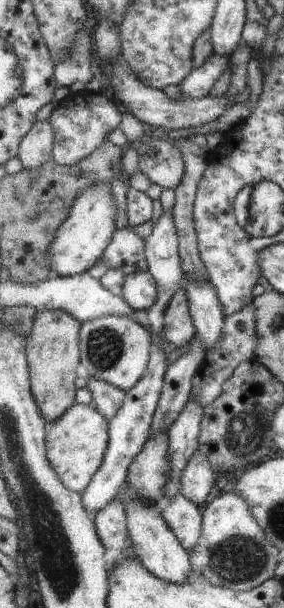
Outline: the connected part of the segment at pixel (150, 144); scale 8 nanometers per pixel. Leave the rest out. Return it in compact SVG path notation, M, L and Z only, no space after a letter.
M144 137L134 146L139 154L139 167L163 190L177 192L181 182L185 182L184 154L170 140Z

